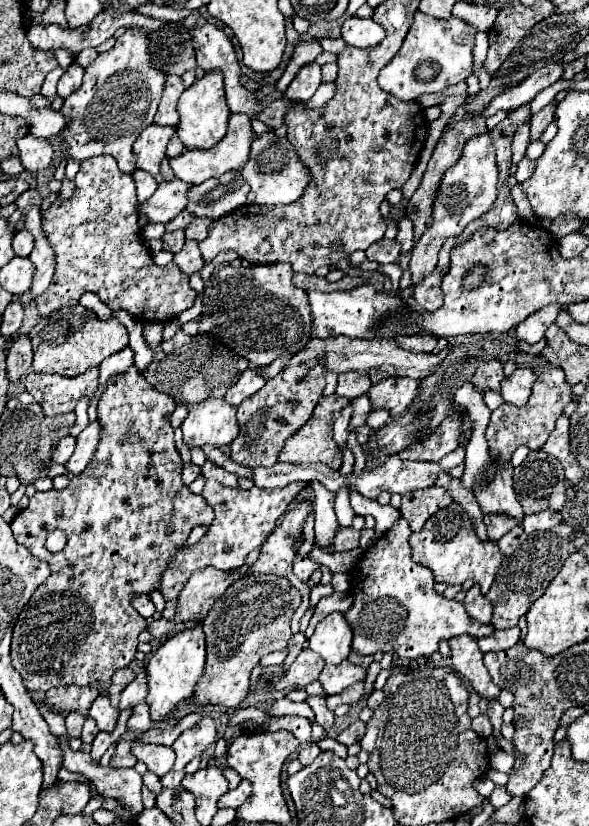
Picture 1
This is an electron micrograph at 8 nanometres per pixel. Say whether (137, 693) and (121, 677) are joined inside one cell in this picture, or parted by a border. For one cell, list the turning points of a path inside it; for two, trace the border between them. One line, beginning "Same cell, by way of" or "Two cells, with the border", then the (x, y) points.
Two cells, with the border (117, 707), (117, 704), (119, 703), (120, 693), (136, 678), (136, 672)

